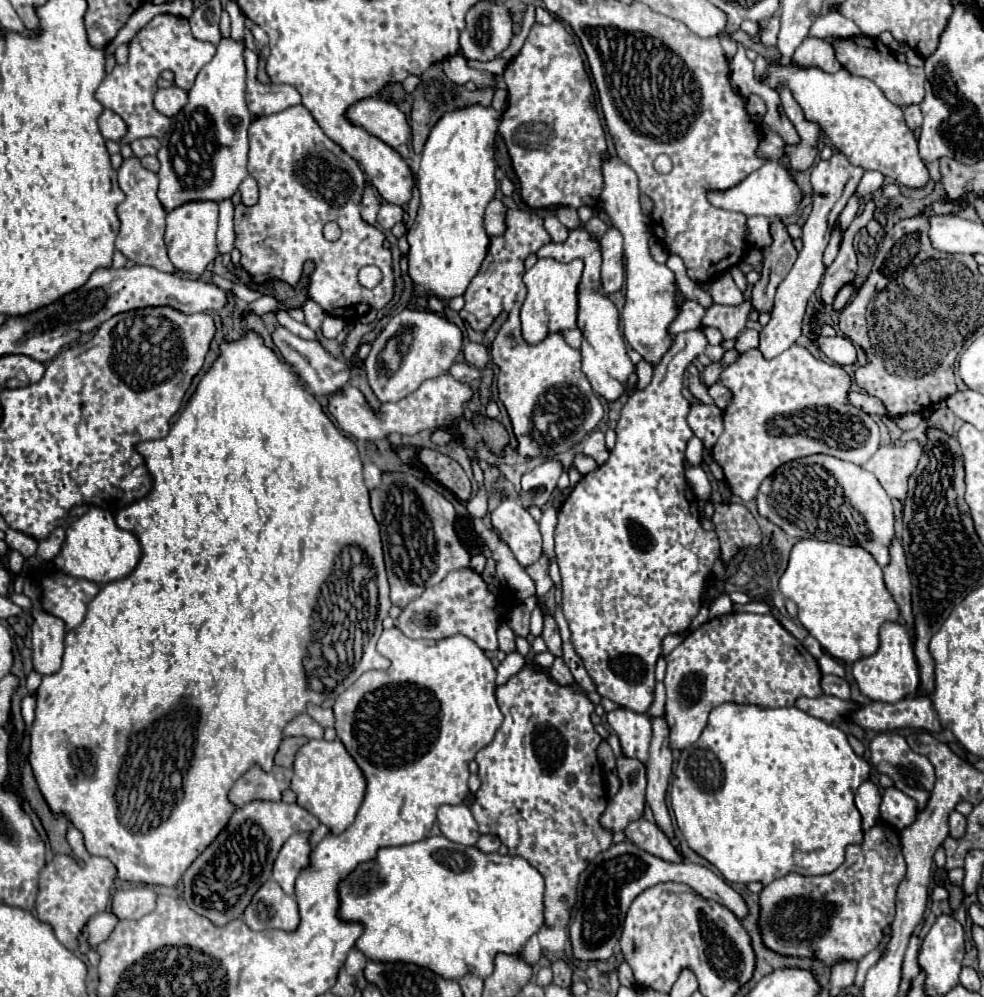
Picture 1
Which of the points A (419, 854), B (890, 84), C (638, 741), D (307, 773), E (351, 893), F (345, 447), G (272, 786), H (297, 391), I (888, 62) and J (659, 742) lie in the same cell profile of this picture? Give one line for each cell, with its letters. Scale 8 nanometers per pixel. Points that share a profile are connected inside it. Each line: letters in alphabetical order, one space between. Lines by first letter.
A E
B I
C
D
F H
G
J

